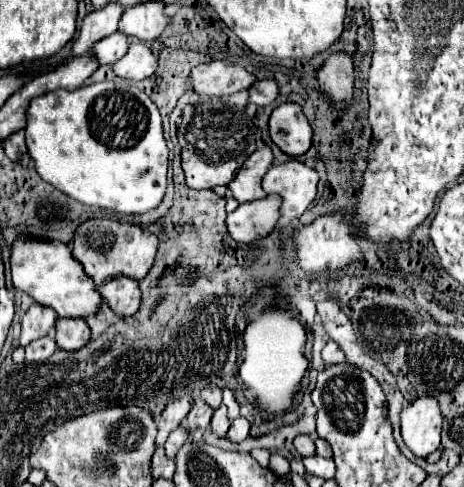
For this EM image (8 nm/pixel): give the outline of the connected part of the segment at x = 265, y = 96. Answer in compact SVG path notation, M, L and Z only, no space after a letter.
M272 79L256 81L256 83L248 89L248 93L250 93L250 103L254 103L254 105L258 105L258 107L266 107L266 105L270 105L270 103L276 99L276 95L278 95L278 85L276 85L276 81L272 81Z

